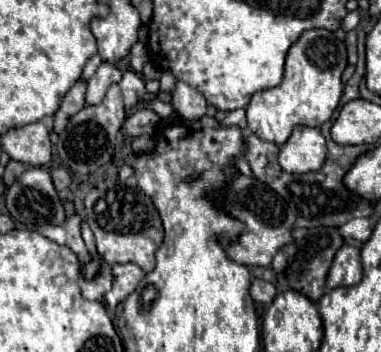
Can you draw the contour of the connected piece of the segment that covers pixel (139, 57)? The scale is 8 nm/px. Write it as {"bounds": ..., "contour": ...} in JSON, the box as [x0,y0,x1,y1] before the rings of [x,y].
{"bounds":[130,43,148,73],"contour":[[[136,43],[134,47],[132,47],[132,51],[130,51],[130,65],[132,65],[132,69],[136,71],[136,73],[142,73],[142,65],[148,61],[148,49],[146,49],[146,45],[144,43]]]}

